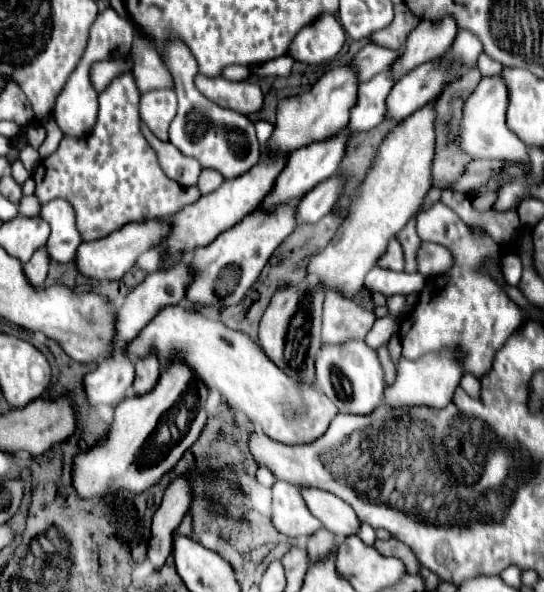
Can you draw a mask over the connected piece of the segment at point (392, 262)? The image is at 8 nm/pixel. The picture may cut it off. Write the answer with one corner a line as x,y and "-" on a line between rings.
389,240
385,254
377,260
379,268
387,268
387,270
395,270
401,272
403,270
403,252
401,252
401,244
397,244
397,240

